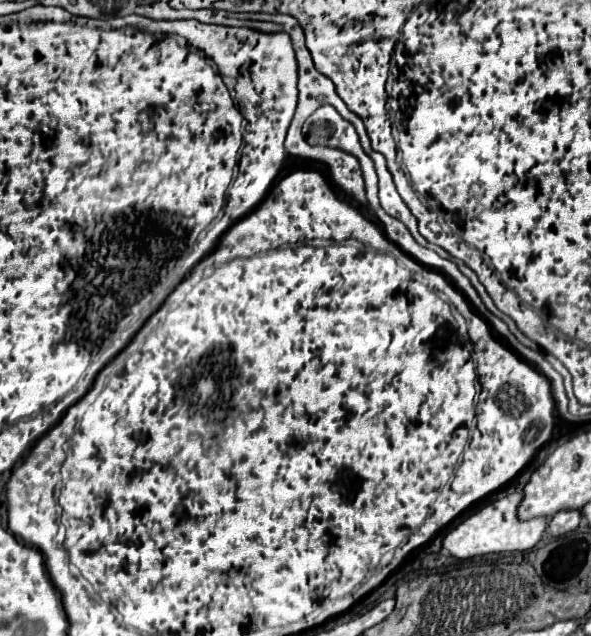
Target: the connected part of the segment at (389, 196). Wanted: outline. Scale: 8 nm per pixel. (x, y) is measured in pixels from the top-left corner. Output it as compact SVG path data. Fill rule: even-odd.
M385 181L385 185L379 185L379 199L381 199L381 207L383 207L391 217L397 217L401 223L405 223L407 229L411 231L413 239L417 239L417 243L419 243L421 233L417 231L417 219L413 217L413 213L409 211L409 207L407 207L407 205L403 203L403 199L399 197L399 193L397 193L393 181Z

